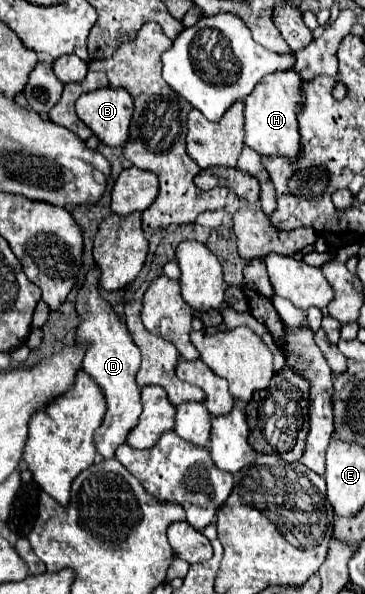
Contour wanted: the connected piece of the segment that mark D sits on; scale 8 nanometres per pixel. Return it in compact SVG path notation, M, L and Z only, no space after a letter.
M93 268L87 274L85 286L79 292L81 302L77 302L77 312L81 316L81 324L77 328L77 342L87 344L87 352L83 358L83 372L87 372L103 390L107 400L107 414L103 424L95 430L95 448L103 458L113 458L119 444L127 440L127 434L139 424L141 414L141 390L135 382L135 374L139 370L141 354L139 348L133 344L127 326L119 322L119 316L113 308L99 296L99 270Z

